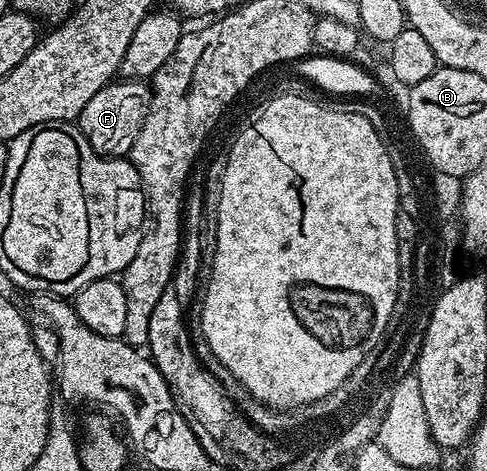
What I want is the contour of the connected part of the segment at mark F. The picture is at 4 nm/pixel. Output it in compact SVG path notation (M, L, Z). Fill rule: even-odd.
M114 81L99 89L99 93L83 105L83 113L75 121L91 149L106 157L128 156L131 145L135 145L135 137L139 137L139 129L143 129L150 94L150 84L145 81Z

